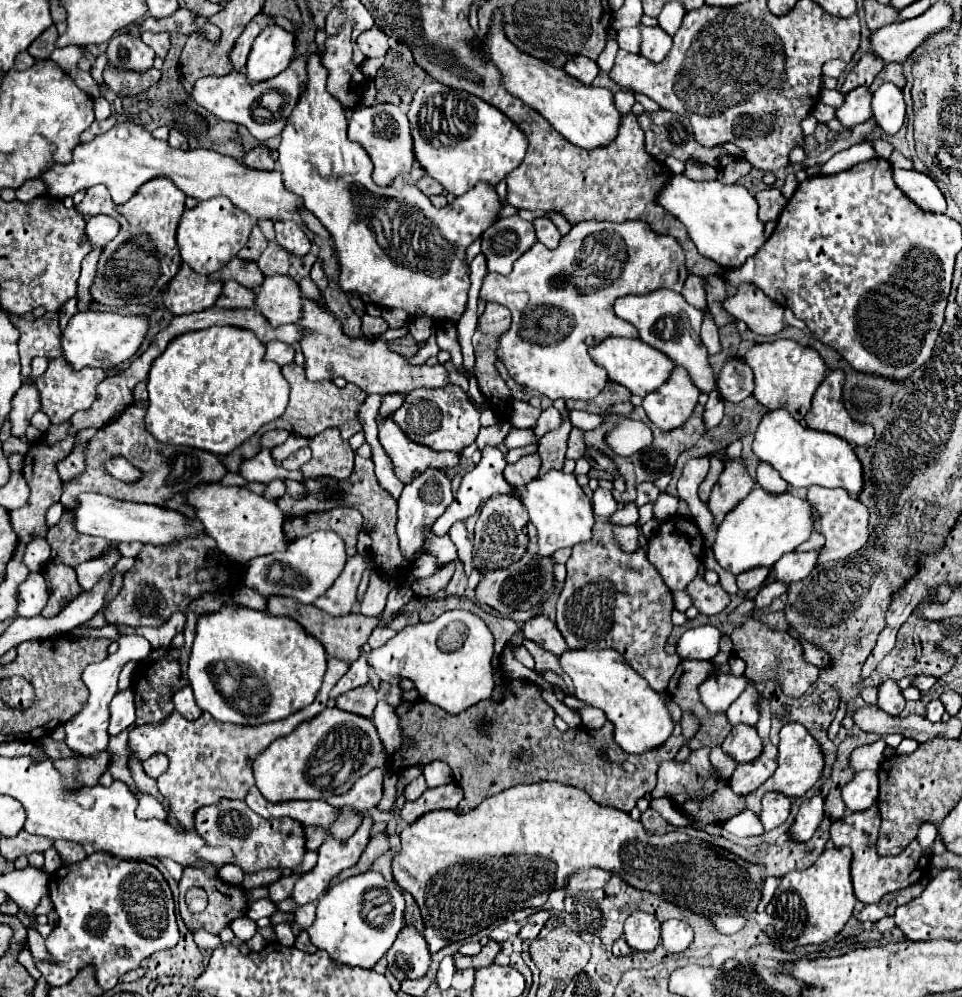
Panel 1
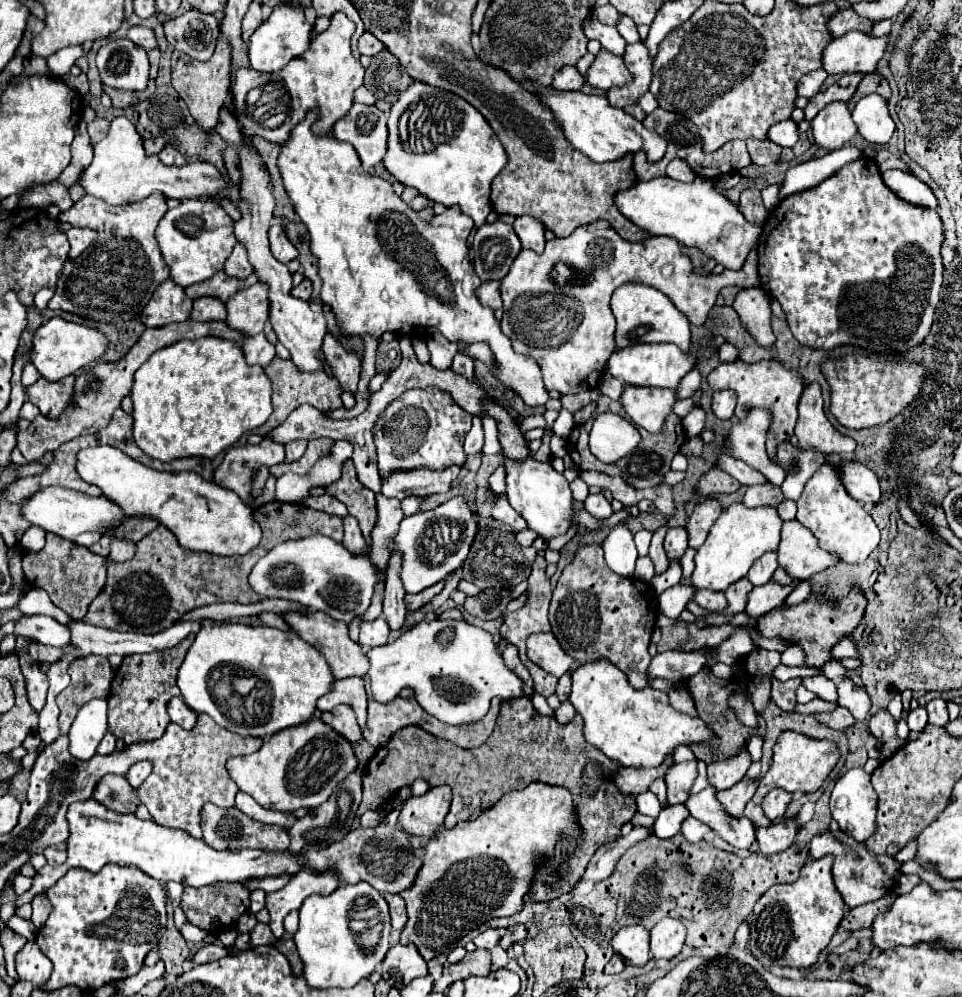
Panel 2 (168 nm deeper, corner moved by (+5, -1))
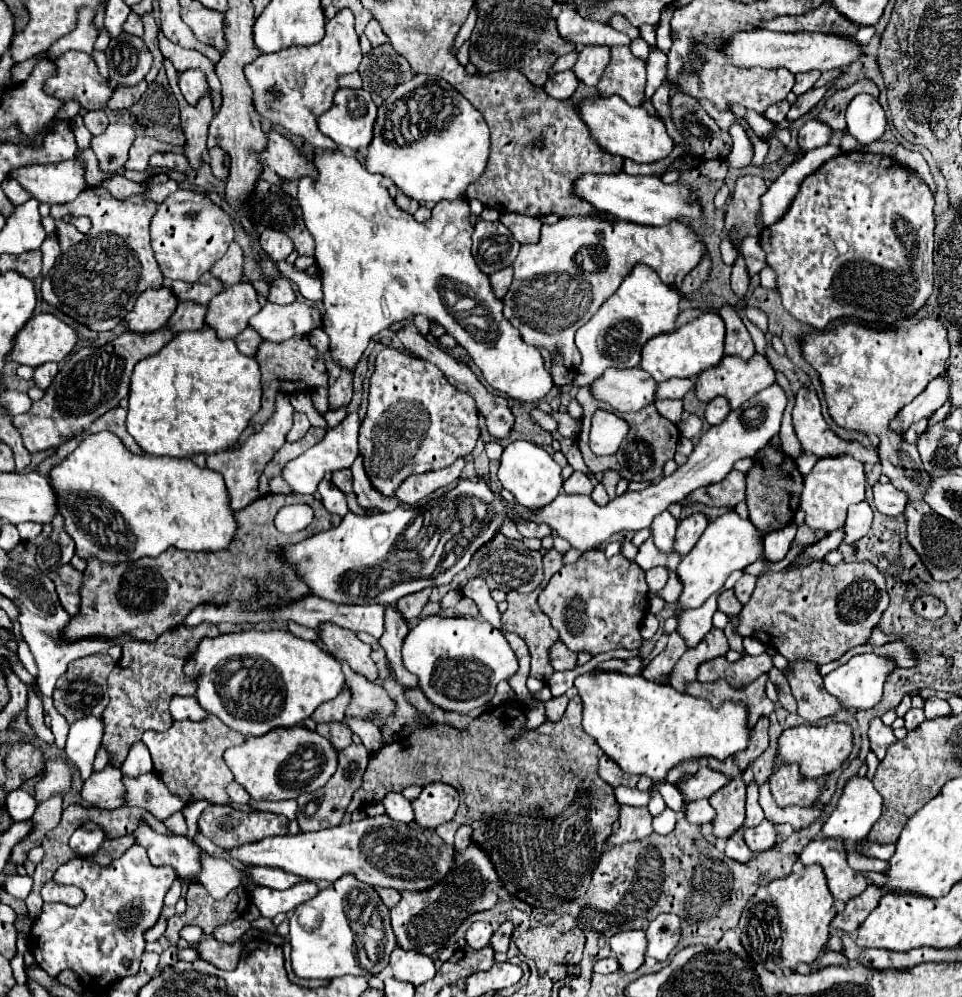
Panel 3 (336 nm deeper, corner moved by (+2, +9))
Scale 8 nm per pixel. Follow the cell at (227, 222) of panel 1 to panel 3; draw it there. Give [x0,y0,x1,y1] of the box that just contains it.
[151,191,233,283]

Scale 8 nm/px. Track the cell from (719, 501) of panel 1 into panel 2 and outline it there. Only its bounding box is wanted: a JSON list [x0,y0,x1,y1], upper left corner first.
[686,499,722,549]

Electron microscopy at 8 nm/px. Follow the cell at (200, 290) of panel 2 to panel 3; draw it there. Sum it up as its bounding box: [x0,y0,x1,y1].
[167,273,223,305]

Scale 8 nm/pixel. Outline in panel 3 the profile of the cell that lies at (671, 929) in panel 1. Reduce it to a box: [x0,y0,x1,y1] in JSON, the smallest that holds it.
[645,913,681,961]

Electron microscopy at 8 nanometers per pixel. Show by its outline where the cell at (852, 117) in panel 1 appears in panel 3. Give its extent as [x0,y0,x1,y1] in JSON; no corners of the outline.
[799,119,831,153]

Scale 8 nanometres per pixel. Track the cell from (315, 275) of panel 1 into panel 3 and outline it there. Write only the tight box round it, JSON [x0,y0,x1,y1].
[267,277,295,305]

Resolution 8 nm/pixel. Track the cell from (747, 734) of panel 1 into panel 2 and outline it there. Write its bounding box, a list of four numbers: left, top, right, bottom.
[708,749,752,791]

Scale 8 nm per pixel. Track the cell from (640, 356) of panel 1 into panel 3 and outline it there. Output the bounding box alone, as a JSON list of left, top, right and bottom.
[641,313,725,383]

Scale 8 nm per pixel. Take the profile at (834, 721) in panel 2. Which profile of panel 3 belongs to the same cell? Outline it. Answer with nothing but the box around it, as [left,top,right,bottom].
[783,659,841,721]

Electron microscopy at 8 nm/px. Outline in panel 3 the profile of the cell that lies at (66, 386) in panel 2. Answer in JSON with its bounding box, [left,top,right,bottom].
[35,363,57,389]

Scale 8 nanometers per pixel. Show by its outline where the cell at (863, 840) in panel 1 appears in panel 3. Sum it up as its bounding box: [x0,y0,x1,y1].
[799,839,867,901]

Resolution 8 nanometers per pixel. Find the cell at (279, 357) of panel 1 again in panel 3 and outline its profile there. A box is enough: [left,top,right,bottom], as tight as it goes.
[235,327,261,355]

